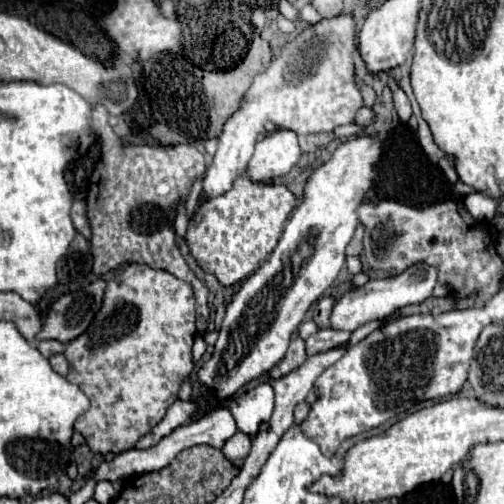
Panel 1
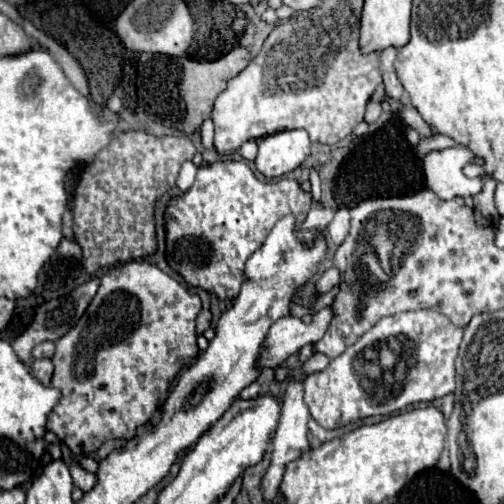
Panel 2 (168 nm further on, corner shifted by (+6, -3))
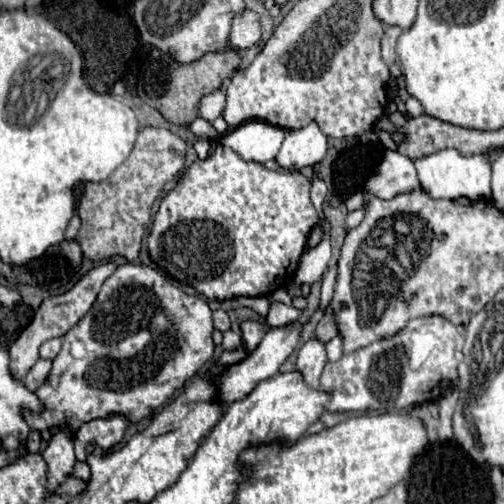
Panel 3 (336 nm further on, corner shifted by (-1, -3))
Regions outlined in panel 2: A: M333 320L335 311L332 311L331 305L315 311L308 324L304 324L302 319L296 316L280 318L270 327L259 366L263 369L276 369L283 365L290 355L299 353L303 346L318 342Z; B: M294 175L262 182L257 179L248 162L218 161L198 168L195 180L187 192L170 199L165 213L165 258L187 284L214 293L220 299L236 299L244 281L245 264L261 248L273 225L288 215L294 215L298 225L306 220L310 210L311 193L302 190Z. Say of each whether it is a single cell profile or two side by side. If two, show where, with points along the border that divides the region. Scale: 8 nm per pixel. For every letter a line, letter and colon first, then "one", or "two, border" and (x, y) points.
A: one
B: one

